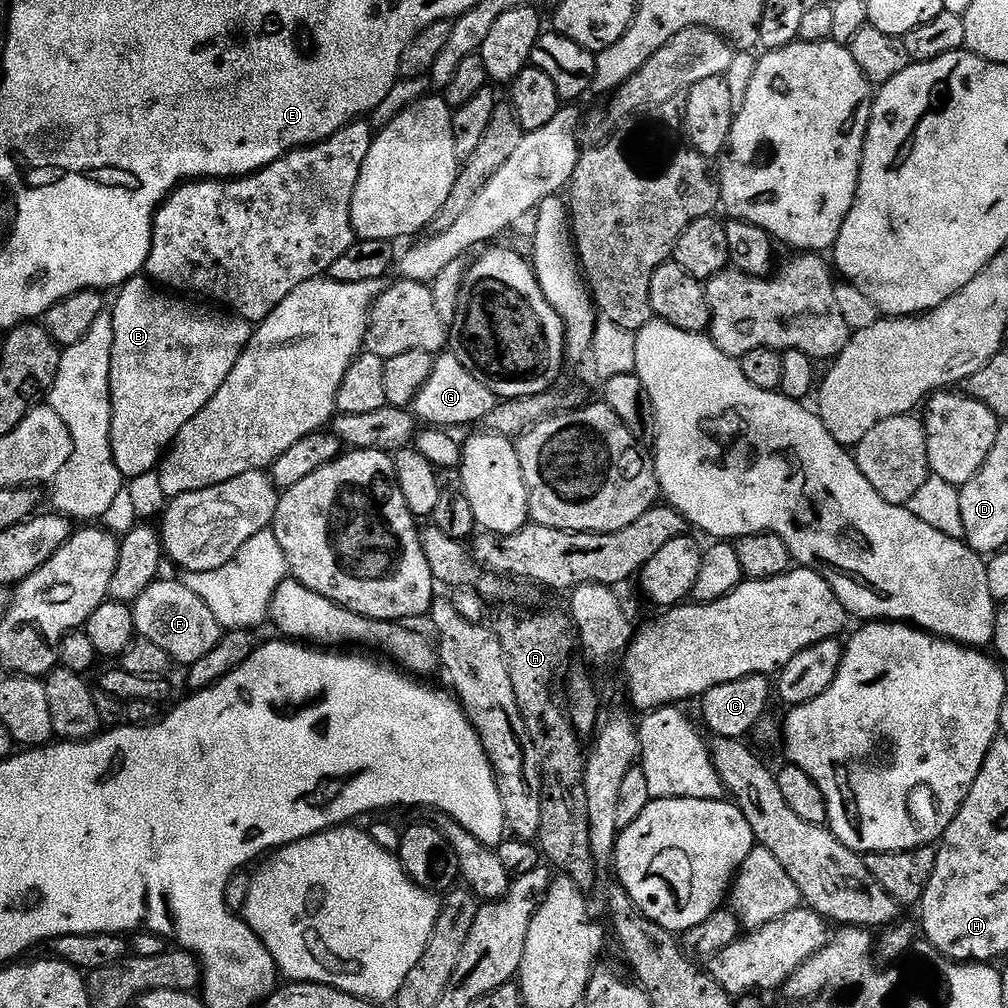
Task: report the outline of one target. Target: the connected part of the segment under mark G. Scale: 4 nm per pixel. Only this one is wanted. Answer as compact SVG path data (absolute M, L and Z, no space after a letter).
M451 350L436 356L434 370L430 370L430 378L426 378L426 386L418 390L415 402L410 406L416 413L417 421L428 426L435 426L445 430L457 430L463 424L479 425L488 415L496 409L498 397L478 382L462 362Z

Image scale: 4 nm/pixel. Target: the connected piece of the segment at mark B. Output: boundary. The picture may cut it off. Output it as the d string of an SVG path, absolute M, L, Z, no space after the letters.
M147 275L135 276L120 285L116 305L110 308L114 326L110 442L114 462L126 478L144 476L159 465L182 426L197 416L230 378L230 370L254 331L249 321L235 314L215 316L187 304L187 299L155 290L160 291Z

